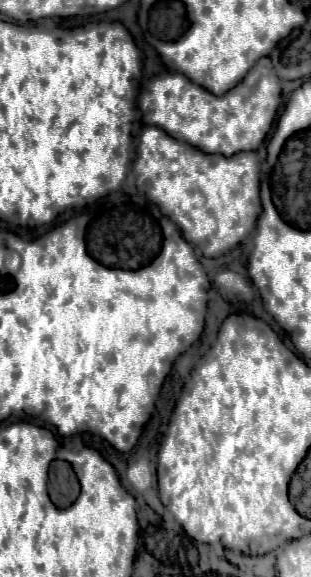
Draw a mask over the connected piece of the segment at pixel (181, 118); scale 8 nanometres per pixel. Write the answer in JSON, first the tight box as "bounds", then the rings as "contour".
{"bounds":[139,58,281,156],"contour":[[[261,58],[247,76],[223,96],[215,96],[181,72],[163,72],[145,80],[139,93],[139,110],[143,124],[159,124],[171,136],[187,140],[203,148],[203,152],[219,152],[231,156],[241,150],[257,150],[271,130],[273,118],[281,102],[279,76],[269,58]]]}

